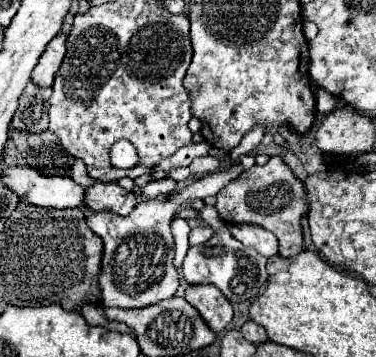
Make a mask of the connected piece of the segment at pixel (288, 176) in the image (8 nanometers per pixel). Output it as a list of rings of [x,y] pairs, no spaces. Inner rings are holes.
[[[271,157],[267,165],[259,167],[253,165],[249,171],[243,171],[241,179],[235,179],[233,183],[229,183],[227,187],[223,187],[217,193],[217,211],[219,217],[225,223],[251,223],[251,225],[261,225],[263,229],[271,231],[277,239],[279,239],[279,255],[281,257],[293,257],[301,251],[305,251],[305,239],[303,239],[303,229],[301,229],[301,221],[303,217],[307,217],[309,213],[309,201],[307,201],[307,191],[303,181],[299,181],[293,171],[289,169],[287,163],[283,163],[281,157]]]

